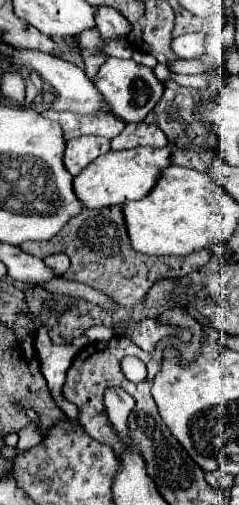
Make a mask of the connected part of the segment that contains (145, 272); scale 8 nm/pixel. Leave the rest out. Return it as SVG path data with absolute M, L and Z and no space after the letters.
M105 206L103 210L83 210L79 216L71 218L65 224L65 228L57 236L53 236L49 242L47 240L23 242L19 248L37 258L45 258L47 254L53 254L53 252L69 254L71 266L63 274L63 278L89 284L105 292L107 296L111 296L121 306L139 304L155 280L163 276L167 278L187 276L193 270L201 268L211 256L209 252L195 252L185 258L171 258L171 256L155 258L155 256L135 252L127 236L127 226L125 226L121 206Z

